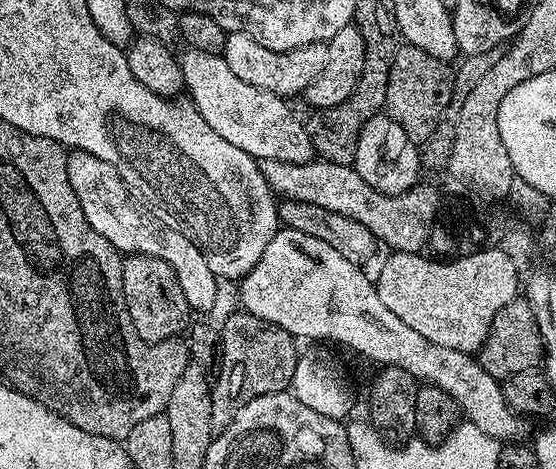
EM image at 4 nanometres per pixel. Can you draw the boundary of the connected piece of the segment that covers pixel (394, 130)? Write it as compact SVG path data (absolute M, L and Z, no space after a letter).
M379 113L370 117L362 125L360 139L356 143L353 167L360 173L361 178L368 183L368 186L386 194L401 194L409 191L410 188L419 184L420 178L418 176L423 176L424 173L419 146L408 136L403 127L396 123L395 120L392 120L389 114L386 113Z

